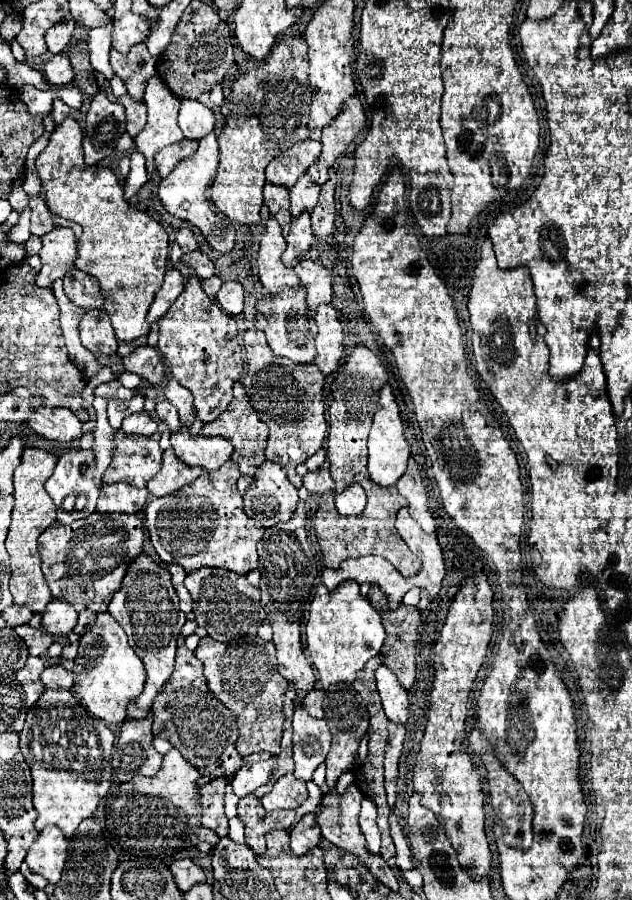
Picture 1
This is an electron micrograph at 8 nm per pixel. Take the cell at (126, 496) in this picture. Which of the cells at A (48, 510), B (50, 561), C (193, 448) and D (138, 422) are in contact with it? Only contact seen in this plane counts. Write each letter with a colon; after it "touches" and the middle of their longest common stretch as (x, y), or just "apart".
A: apart
B: touches (116, 513)
C: apart
D: apart

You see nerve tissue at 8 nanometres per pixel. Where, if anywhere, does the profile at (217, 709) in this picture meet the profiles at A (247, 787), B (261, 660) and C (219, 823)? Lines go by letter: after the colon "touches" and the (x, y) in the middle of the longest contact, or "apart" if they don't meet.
A: touches (239, 768)
B: touches (220, 702)
C: touches (216, 777)

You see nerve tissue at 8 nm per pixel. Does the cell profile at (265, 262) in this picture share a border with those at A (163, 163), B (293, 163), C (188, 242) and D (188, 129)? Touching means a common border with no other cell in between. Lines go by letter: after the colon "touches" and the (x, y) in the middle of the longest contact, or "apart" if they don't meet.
A: apart
B: apart
C: apart
D: apart

